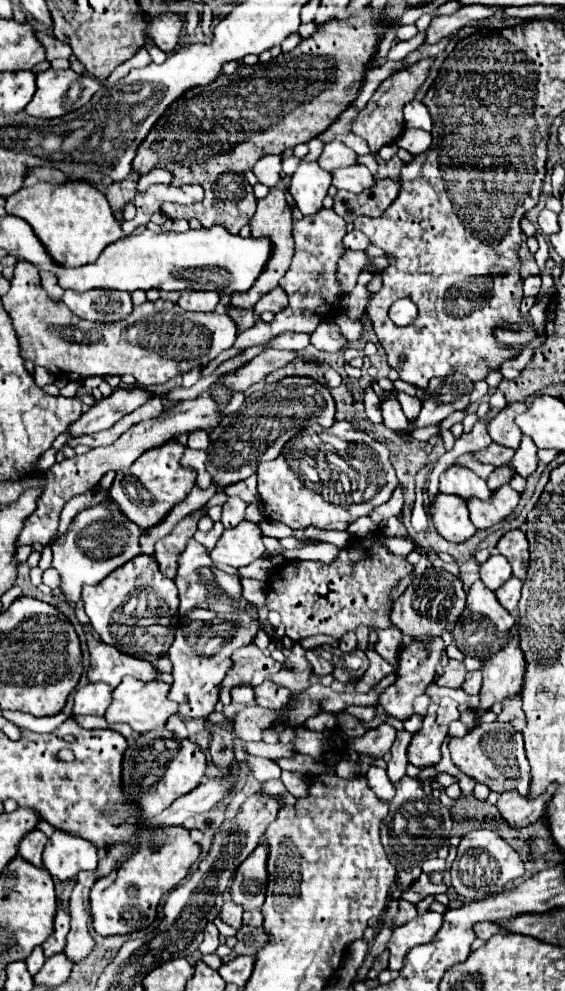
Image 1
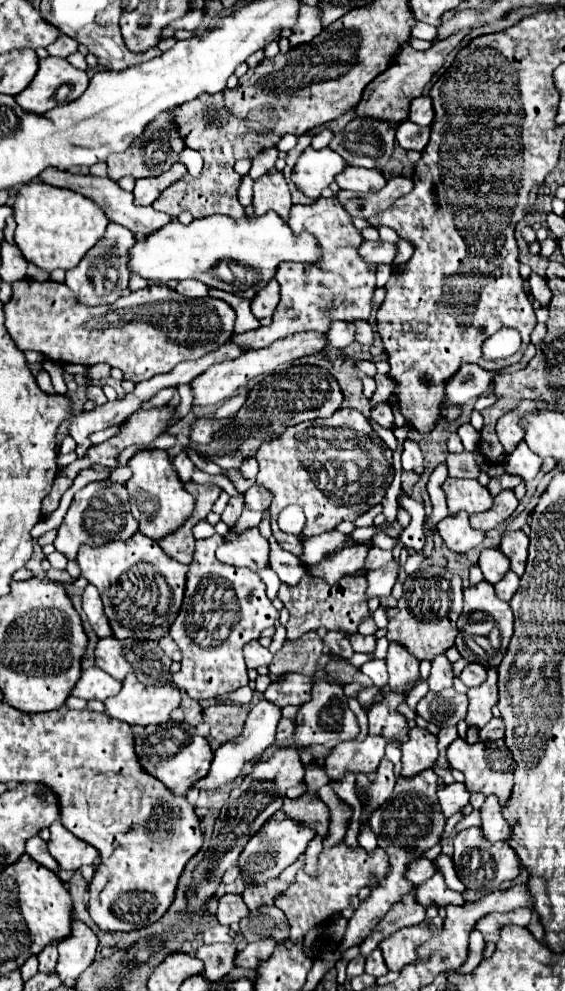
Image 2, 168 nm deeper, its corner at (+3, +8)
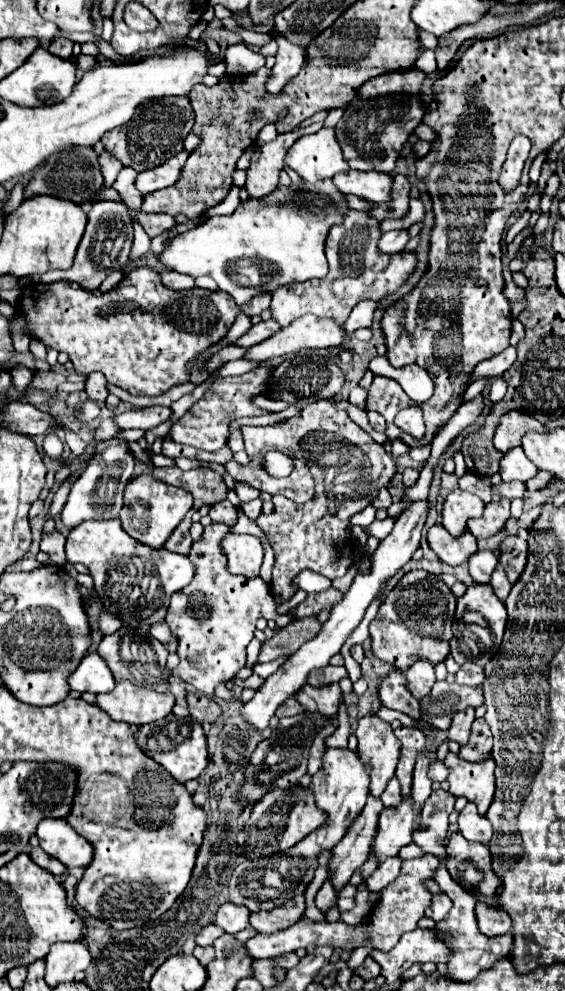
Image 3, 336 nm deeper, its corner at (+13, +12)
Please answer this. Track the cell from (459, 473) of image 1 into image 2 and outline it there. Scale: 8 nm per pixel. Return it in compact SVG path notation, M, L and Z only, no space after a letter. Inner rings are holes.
M446 478L442 490L446 494L450 514L456 514L460 510L474 514L474 512L484 512L492 506L492 496L488 488L484 488L478 480Z

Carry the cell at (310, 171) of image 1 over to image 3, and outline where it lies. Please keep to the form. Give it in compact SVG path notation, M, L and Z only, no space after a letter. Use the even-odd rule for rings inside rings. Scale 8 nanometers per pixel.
M322 128L316 134L296 140L286 154L286 164L306 182L318 182L332 178L338 172L350 170L348 162L342 156L334 128Z

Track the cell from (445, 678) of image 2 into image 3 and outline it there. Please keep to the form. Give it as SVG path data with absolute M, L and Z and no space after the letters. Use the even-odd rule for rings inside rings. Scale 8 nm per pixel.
M418 660L416 664L412 664L404 676L408 678L408 690L412 692L412 696L416 700L422 700L424 696L428 696L428 692L432 690L436 678L434 678L434 668L430 662L426 660Z

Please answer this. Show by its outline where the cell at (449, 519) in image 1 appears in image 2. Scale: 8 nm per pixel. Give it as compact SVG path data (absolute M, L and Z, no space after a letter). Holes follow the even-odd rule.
M458 512L458 516L448 514L436 524L436 528L446 546L454 552L468 552L484 540L484 532L478 532L468 524L466 512Z

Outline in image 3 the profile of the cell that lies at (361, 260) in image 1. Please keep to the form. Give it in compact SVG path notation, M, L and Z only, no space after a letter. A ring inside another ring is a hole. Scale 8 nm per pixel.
M392 230L392 232L384 232L382 238L380 238L380 252L384 254L396 254L396 252L402 252L404 246L408 244L410 236L408 236L408 230Z

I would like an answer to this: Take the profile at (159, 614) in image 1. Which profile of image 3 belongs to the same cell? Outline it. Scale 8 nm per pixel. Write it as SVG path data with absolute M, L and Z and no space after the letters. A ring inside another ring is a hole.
M86 520L84 524L78 524L76 528L70 530L64 550L66 550L66 562L84 564L90 570L90 576L94 578L94 588L100 594L100 602L104 604L106 612L112 612L112 616L118 616L128 624L140 618L148 620L150 624L156 620L164 620L170 596L180 588L184 588L196 574L196 566L190 562L188 556L168 552L166 548L154 550L144 544L138 544L122 530L120 520Z

